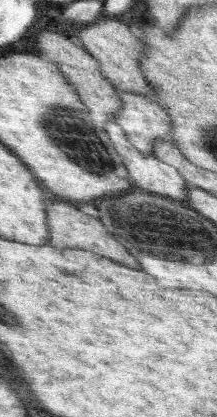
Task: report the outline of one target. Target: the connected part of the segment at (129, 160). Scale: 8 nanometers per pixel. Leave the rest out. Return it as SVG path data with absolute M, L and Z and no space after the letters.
M107 121L104 124L104 129L136 188L160 194L185 204L186 188L190 184L174 166L153 155L141 154L141 151L138 151L128 141L123 129L116 121Z

